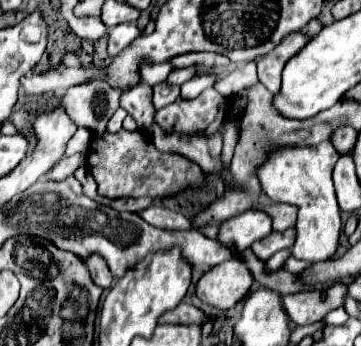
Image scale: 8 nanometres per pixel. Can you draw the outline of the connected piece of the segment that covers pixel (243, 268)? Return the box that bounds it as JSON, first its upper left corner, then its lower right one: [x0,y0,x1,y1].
[197,259,253,309]

